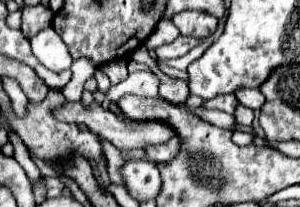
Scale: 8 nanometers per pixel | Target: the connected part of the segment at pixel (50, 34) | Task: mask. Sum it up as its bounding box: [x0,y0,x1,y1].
[30,28,72,72]

